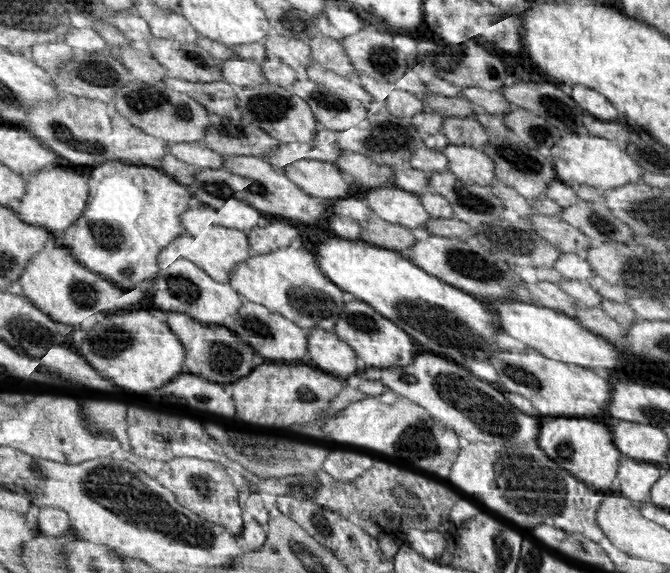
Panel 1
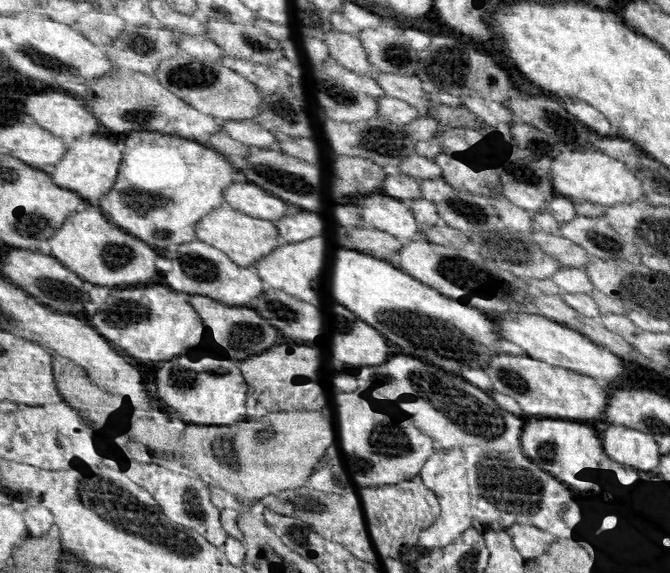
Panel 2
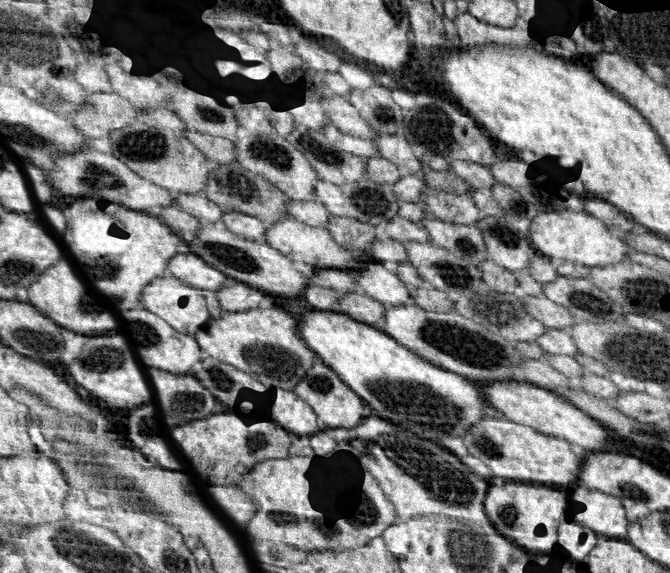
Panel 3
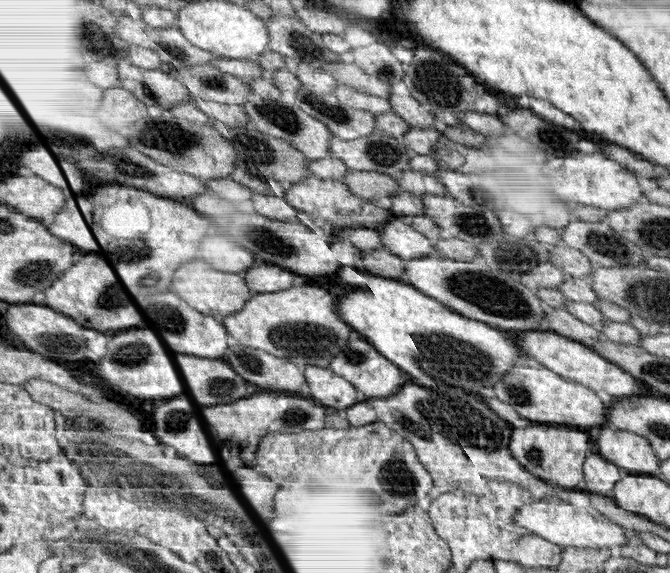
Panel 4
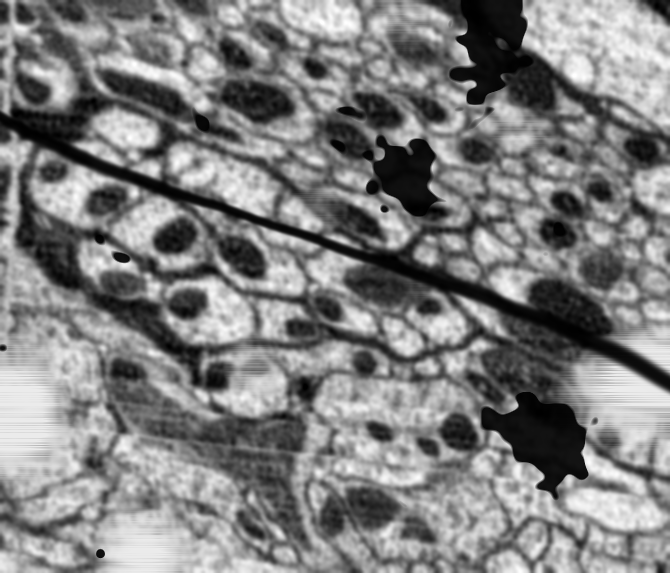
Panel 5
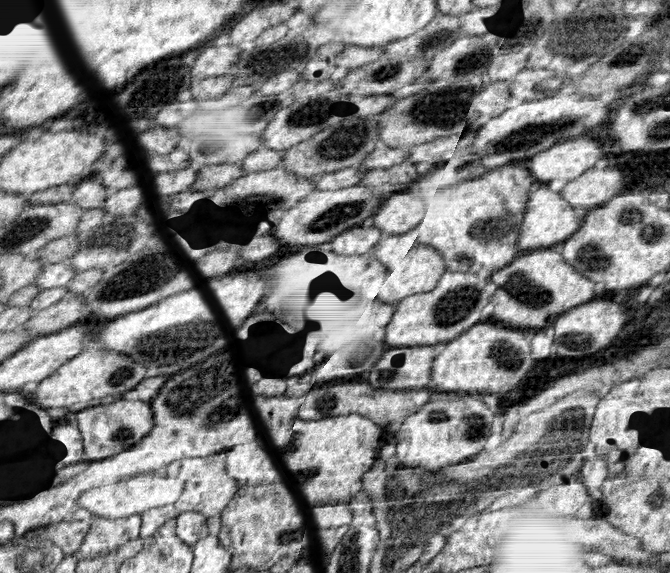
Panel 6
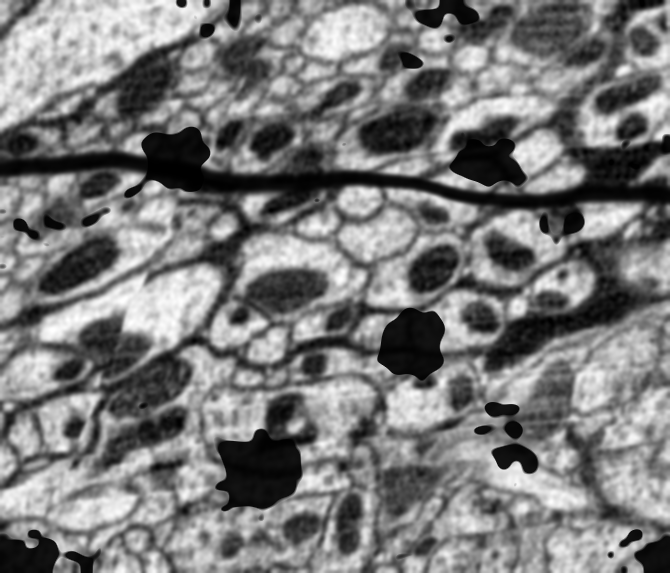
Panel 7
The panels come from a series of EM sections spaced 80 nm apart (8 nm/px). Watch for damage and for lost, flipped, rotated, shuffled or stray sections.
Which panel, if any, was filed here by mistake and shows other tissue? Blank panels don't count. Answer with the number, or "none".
none

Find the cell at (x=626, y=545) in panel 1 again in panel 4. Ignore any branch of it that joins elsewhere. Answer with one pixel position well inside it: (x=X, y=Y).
(x=561, y=523)

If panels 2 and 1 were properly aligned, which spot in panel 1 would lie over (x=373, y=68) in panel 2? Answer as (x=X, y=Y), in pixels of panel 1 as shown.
(x=371, y=76)

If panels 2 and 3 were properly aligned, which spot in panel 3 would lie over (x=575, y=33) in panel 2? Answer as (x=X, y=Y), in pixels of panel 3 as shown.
(x=544, y=91)

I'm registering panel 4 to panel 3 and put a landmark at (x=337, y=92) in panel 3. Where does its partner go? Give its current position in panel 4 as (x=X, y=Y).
(x=330, y=50)

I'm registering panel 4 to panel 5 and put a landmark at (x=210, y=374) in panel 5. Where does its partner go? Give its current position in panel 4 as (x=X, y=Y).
(x=170, y=421)

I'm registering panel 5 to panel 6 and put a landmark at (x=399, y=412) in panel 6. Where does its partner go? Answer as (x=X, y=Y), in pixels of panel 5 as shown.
(x=293, y=364)

